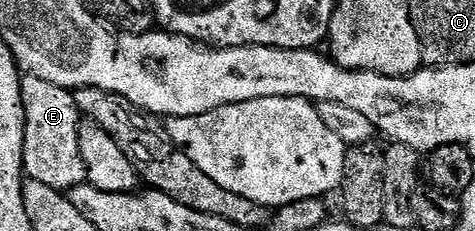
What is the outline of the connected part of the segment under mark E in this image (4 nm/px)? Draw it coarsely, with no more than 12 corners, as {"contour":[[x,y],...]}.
{"contour":[[22,74],[31,182],[86,182],[73,93]]}

